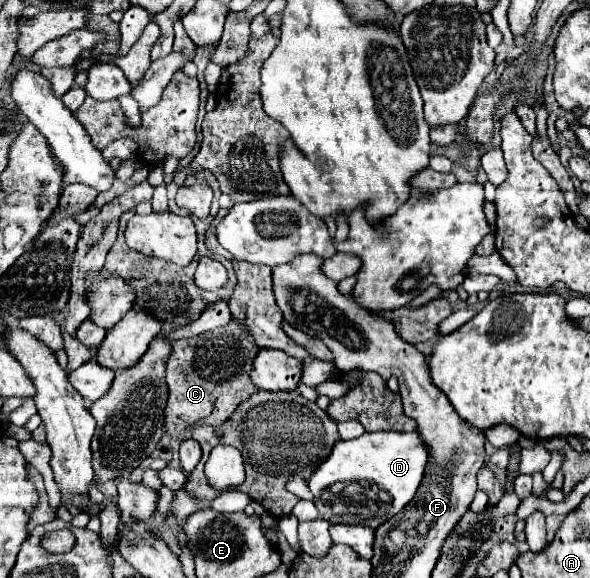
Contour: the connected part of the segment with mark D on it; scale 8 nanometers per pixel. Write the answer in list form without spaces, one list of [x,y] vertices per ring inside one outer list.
[[[364,432],[354,440],[336,442],[326,462],[322,462],[322,466],[318,466],[318,470],[310,476],[308,488],[314,494],[314,504],[324,520],[332,524],[360,524],[378,528],[414,498],[418,486],[422,484],[428,458],[428,446],[422,444],[422,436],[418,432]]]

